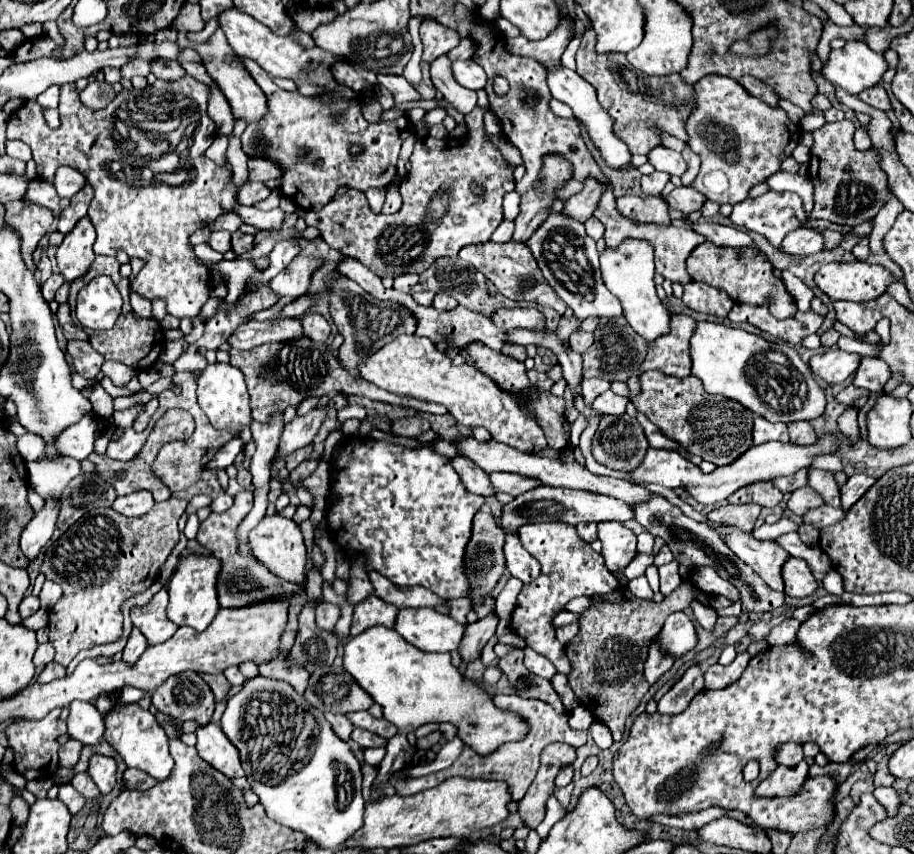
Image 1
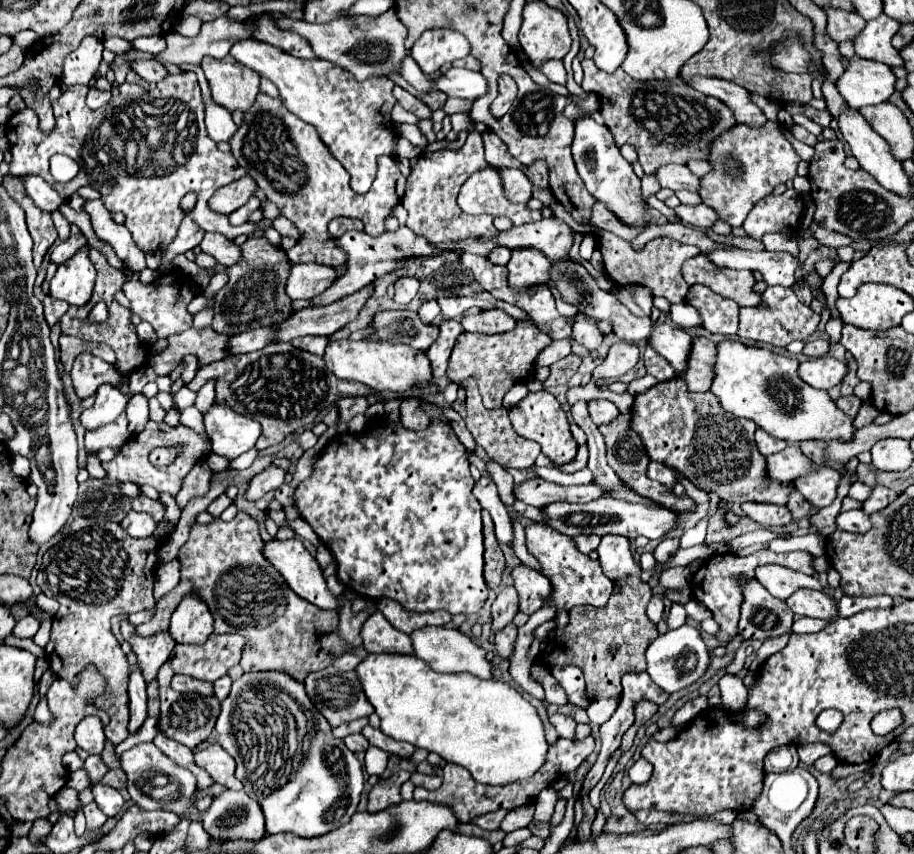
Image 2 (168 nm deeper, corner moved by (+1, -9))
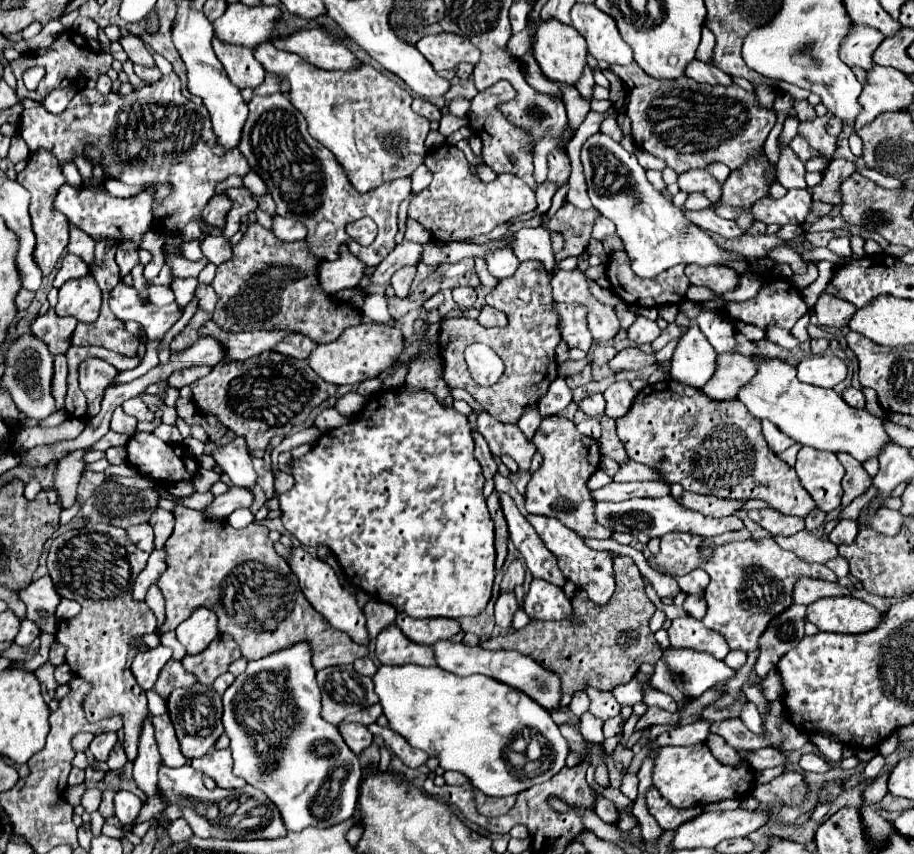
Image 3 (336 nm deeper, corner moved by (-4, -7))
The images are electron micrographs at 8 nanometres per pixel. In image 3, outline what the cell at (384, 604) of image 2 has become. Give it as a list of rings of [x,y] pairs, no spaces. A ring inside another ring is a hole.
[[[397,614],[395,624],[409,640],[423,646],[433,646],[439,640],[449,640],[461,632],[457,620],[409,620],[409,616]]]

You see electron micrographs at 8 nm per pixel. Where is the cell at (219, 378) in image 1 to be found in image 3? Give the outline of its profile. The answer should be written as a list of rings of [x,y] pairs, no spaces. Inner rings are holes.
[[[237,436],[231,444],[223,448],[215,448],[213,452],[215,462],[223,468],[223,472],[229,476],[231,484],[241,488],[253,488],[257,484],[257,472],[253,470],[253,462],[247,452],[245,440]]]

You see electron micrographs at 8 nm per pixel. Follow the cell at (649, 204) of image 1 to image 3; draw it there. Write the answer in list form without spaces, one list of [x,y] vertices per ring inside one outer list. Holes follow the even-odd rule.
[[[565,200],[563,206],[553,216],[545,214],[541,218],[541,228],[545,228],[549,234],[557,232],[565,240],[563,250],[555,254],[557,262],[561,262],[567,256],[583,254],[585,244],[591,240],[593,222],[597,216],[599,216],[597,210],[593,210],[593,208],[591,210],[579,210]]]

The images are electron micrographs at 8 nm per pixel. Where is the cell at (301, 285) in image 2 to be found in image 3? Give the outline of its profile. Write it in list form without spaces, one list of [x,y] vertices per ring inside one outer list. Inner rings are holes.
[[[349,248],[341,250],[341,256],[335,262],[323,262],[319,266],[319,284],[327,294],[335,294],[343,288],[355,288],[365,276],[367,266],[349,252]]]

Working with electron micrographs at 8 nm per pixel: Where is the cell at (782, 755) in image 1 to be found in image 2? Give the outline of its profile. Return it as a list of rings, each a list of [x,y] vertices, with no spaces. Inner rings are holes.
[[[780,746],[768,752],[764,760],[764,770],[766,772],[784,772],[784,770],[794,770],[798,766],[798,752],[794,746]]]

